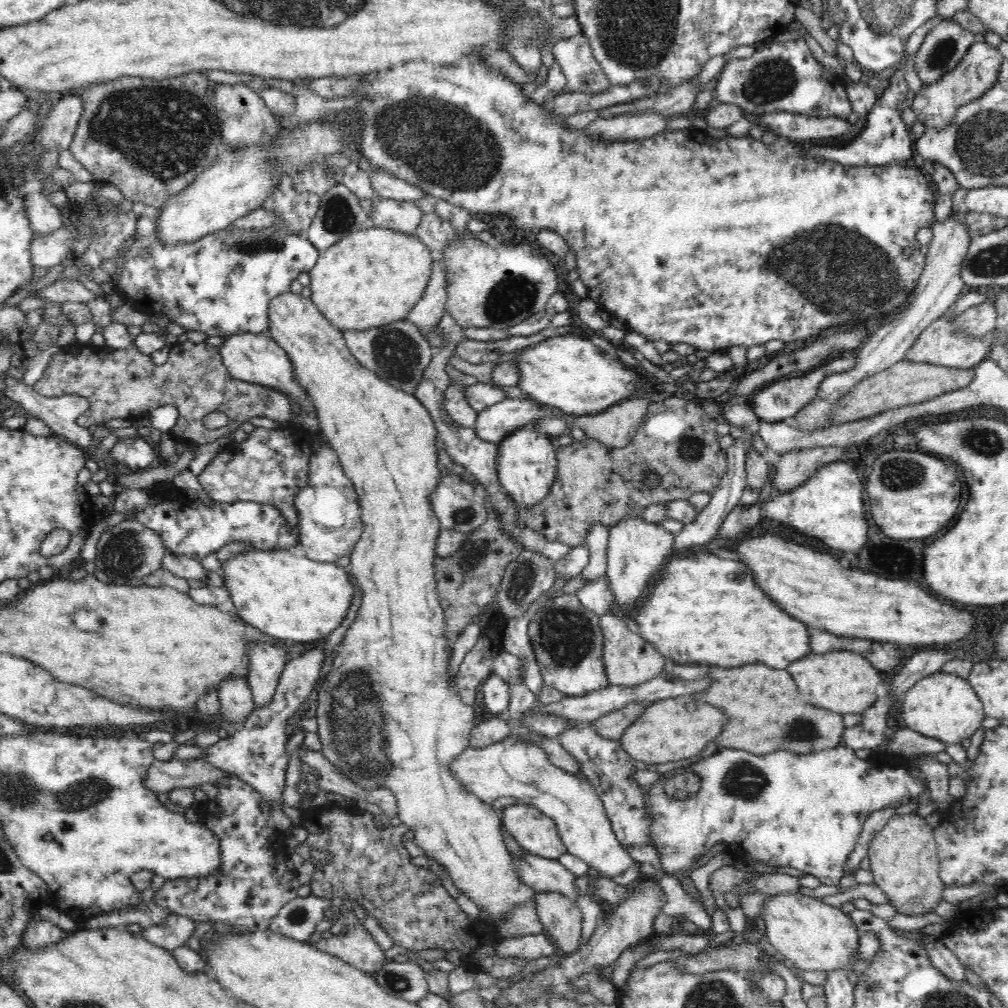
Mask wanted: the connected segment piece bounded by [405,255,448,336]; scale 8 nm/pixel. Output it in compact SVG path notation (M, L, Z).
M441 255L434 257L432 266L430 280L422 298L405 319L416 325L422 336L426 336L437 327L444 310L447 310L445 306L448 298L446 290L448 279L446 279L446 269Z

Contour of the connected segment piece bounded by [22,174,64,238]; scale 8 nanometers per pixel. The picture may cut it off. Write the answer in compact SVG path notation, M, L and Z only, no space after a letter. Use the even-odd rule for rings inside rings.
M29 174L22 186L22 191L25 194L24 205L28 211L30 227L35 236L44 238L64 224L61 222L61 210L42 195L42 187L43 185L37 177Z

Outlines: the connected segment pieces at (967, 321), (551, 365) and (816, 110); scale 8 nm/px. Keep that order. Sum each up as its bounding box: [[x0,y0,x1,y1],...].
[[954,298,998,337],[514,334,653,417],[715,37,852,119]]

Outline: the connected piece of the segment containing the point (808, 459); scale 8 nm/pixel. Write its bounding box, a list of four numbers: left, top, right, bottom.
[772,447,844,494]

